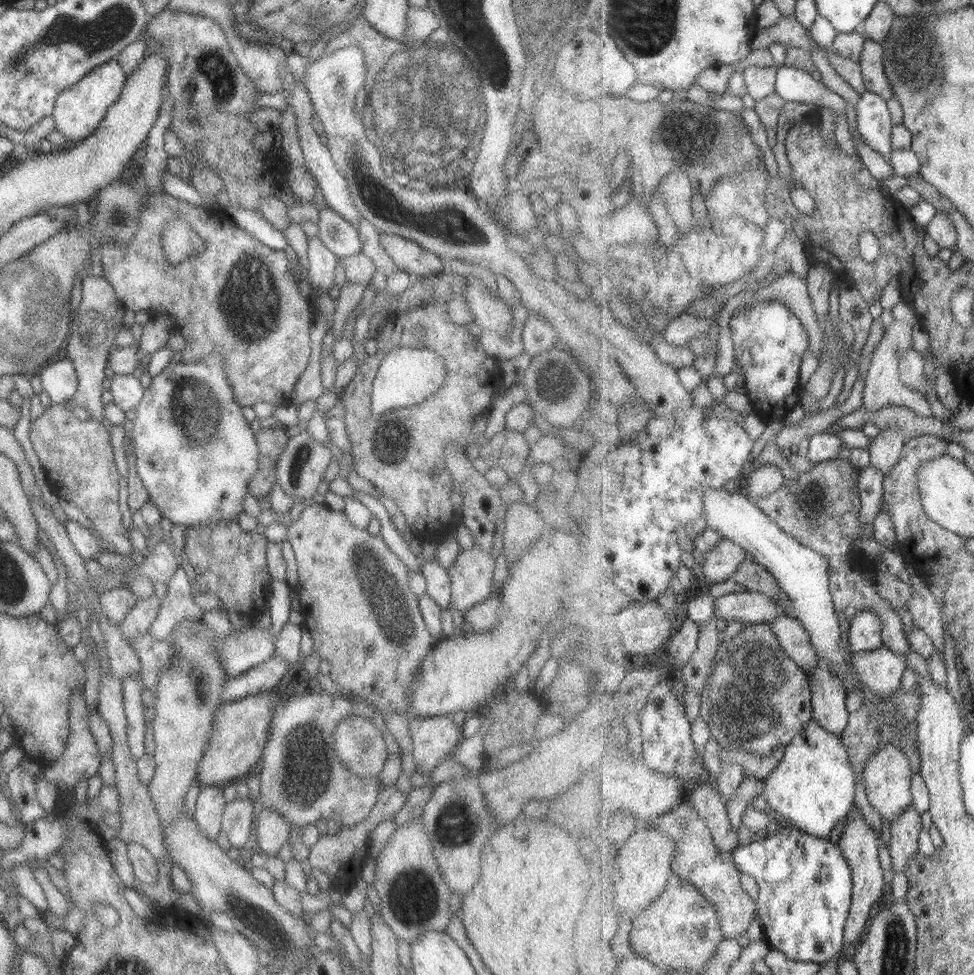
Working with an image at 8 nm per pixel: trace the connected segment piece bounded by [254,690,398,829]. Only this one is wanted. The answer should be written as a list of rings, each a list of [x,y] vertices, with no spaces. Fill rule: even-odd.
[[[331,693],[293,696],[275,708],[268,735],[254,773],[259,779],[261,808],[274,810],[288,825],[304,829],[318,820],[336,820],[340,827],[357,825],[368,815],[378,793],[378,782],[346,769],[334,751],[335,725],[346,716],[366,718],[381,733],[388,756],[398,752],[396,740],[387,732],[382,714],[365,702]]]

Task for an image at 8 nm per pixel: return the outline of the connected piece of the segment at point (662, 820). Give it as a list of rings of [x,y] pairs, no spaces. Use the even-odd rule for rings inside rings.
[[[685,800],[671,812],[649,820],[649,826],[657,827],[659,831],[673,837],[677,846],[672,862],[673,872],[693,884],[718,909],[725,938],[738,939],[739,936],[745,936],[755,911],[758,911],[757,901],[741,886],[742,873],[739,866],[735,865],[731,854],[725,854],[715,845],[714,834],[697,809],[689,800]]]

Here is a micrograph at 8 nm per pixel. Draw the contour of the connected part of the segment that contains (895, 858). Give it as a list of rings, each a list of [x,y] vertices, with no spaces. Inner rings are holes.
[[[913,806],[897,820],[890,822],[893,840],[888,848],[895,873],[904,873],[905,868],[909,866],[909,860],[919,855],[919,832],[922,828],[921,813]]]

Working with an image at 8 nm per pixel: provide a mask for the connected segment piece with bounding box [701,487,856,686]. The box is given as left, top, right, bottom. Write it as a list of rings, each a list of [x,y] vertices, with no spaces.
[[[701,487],[703,499],[705,499],[706,513],[705,520],[711,529],[715,529],[724,538],[735,541],[740,544],[748,554],[755,557],[755,562],[764,566],[767,572],[771,573],[780,584],[780,588],[787,593],[791,599],[790,615],[797,618],[803,624],[803,627],[811,634],[810,644],[822,665],[827,666],[836,674],[839,679],[844,680],[846,686],[852,684],[852,678],[856,678],[855,671],[848,671],[848,652],[844,651],[842,645],[842,625],[838,612],[835,608],[834,595],[831,590],[830,583],[830,560],[827,556],[822,555],[815,549],[809,548],[806,544],[801,544],[799,539],[794,536],[789,536],[766,512],[763,512],[757,504],[748,497],[744,490],[735,490],[732,494],[723,489],[713,489],[711,487]]]

